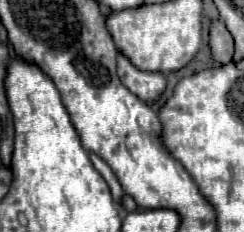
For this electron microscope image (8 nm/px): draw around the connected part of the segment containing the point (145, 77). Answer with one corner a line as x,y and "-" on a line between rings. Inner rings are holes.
120,52
116,60
118,60
118,78
130,92
134,92
144,102
154,102
156,98
160,98
160,94
166,88
164,74
158,76
156,72
142,72

